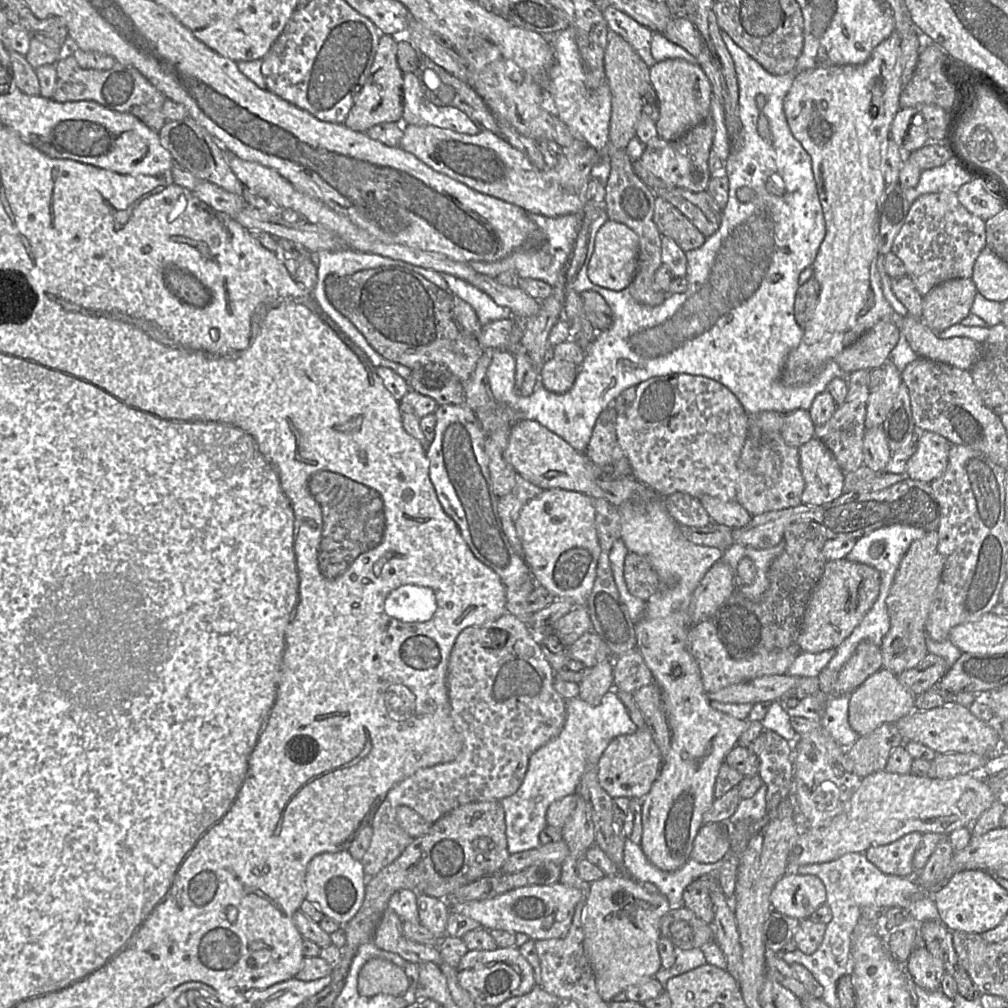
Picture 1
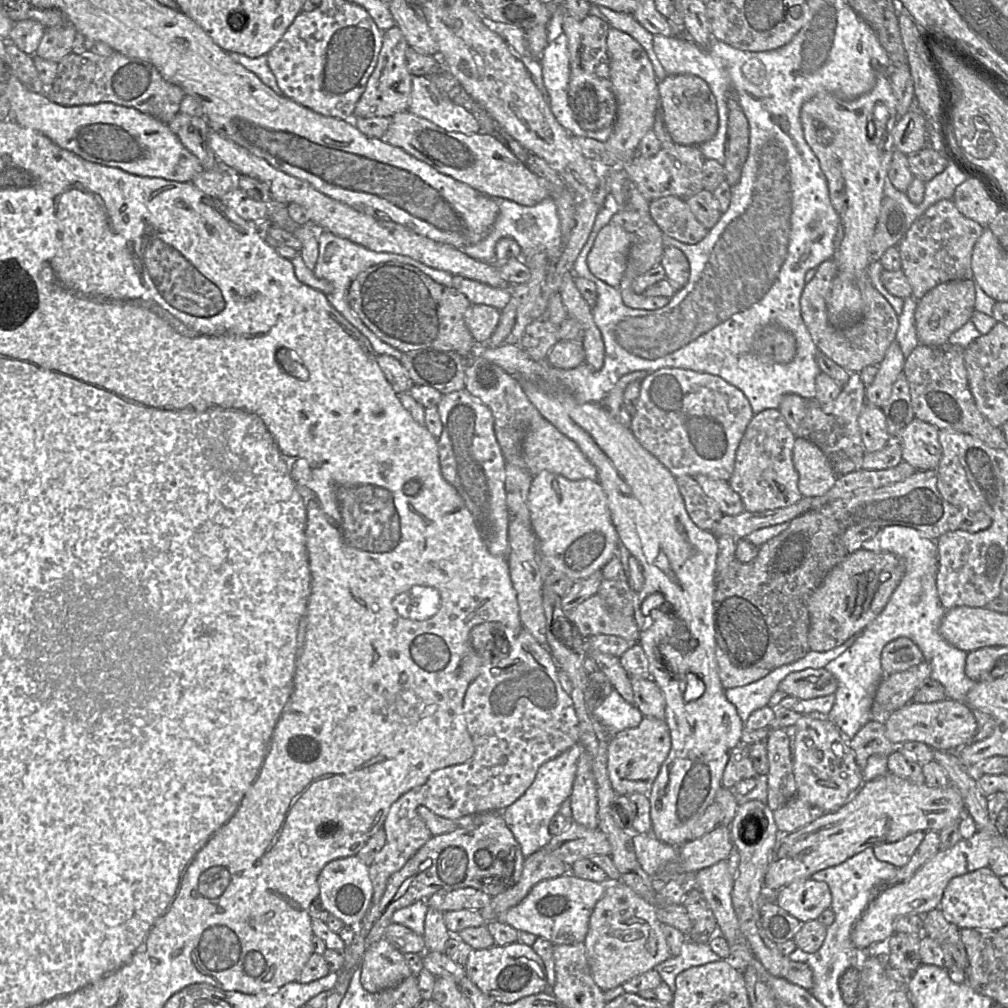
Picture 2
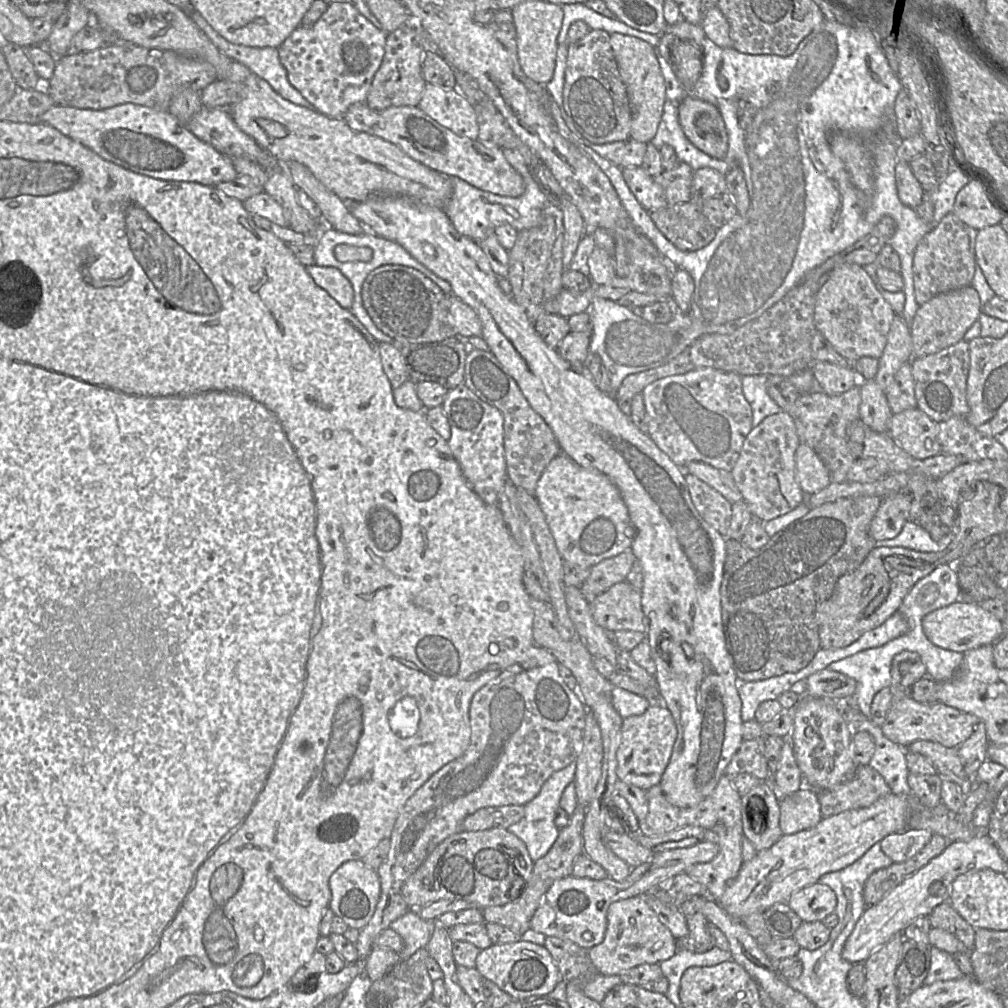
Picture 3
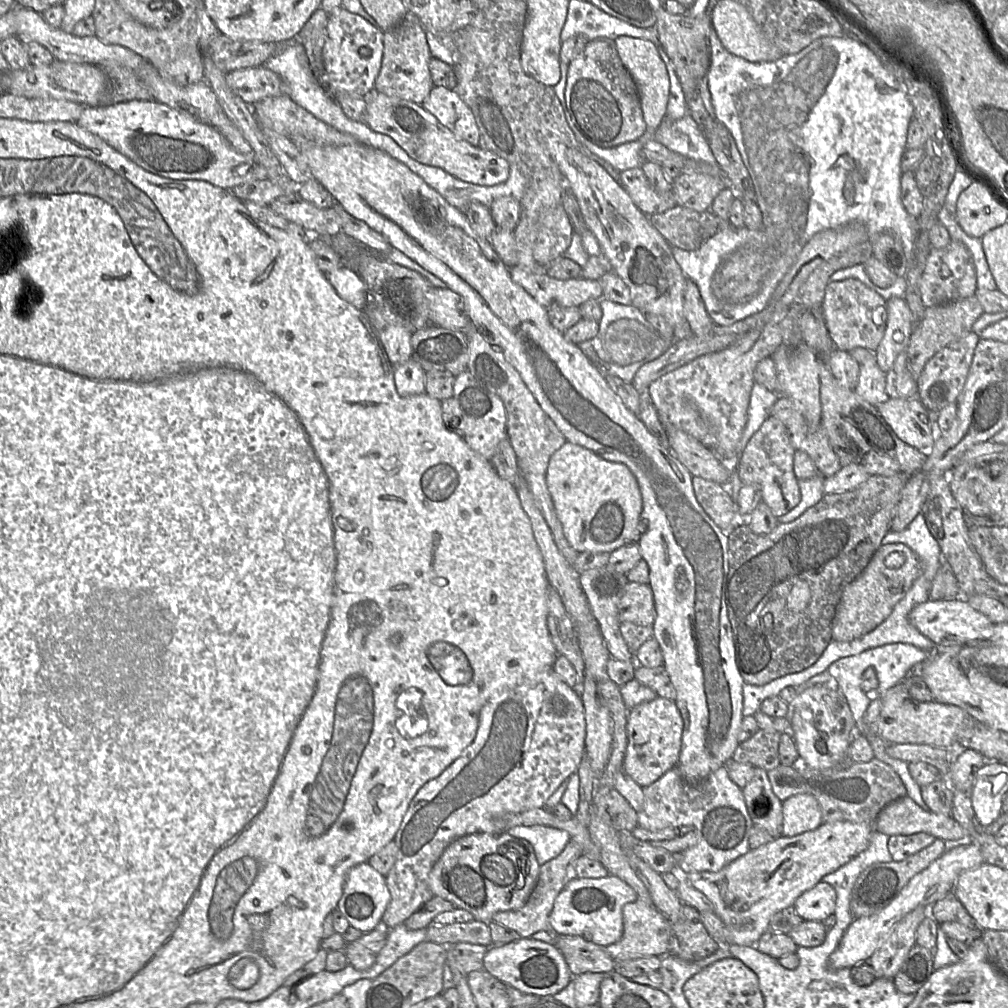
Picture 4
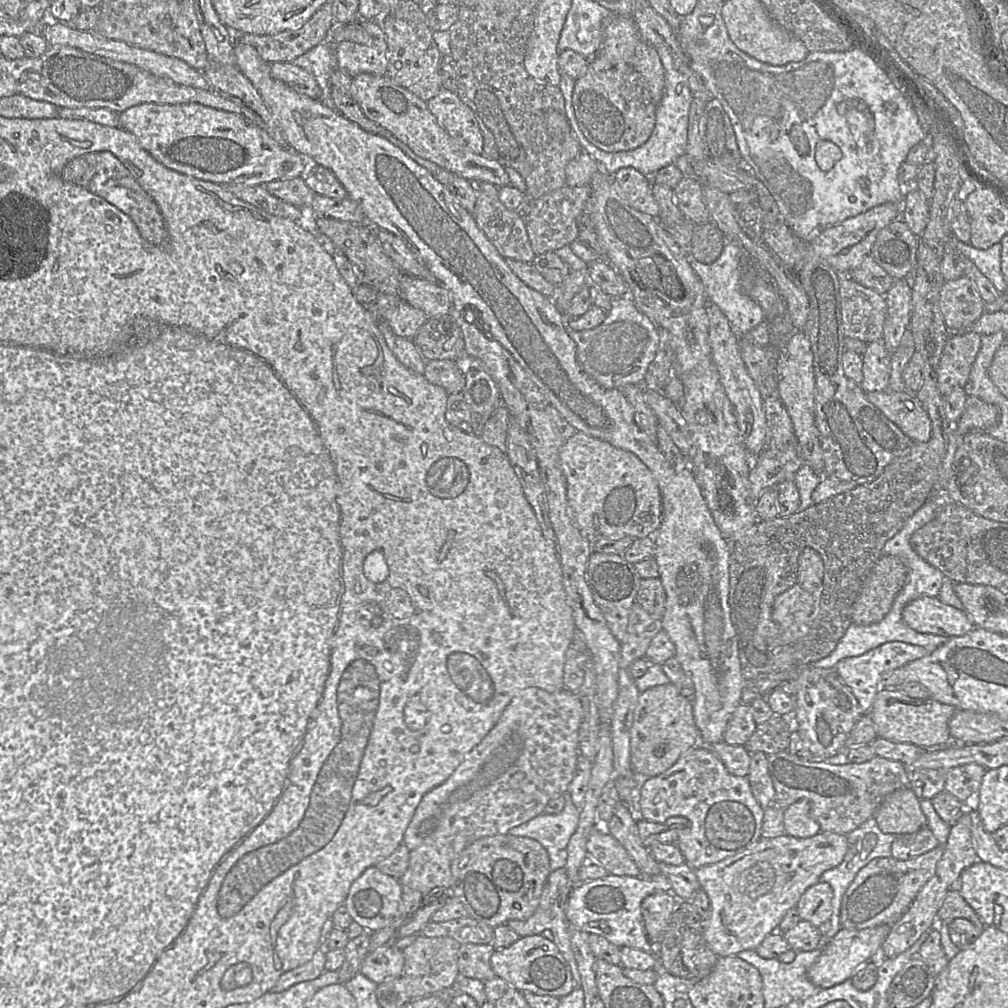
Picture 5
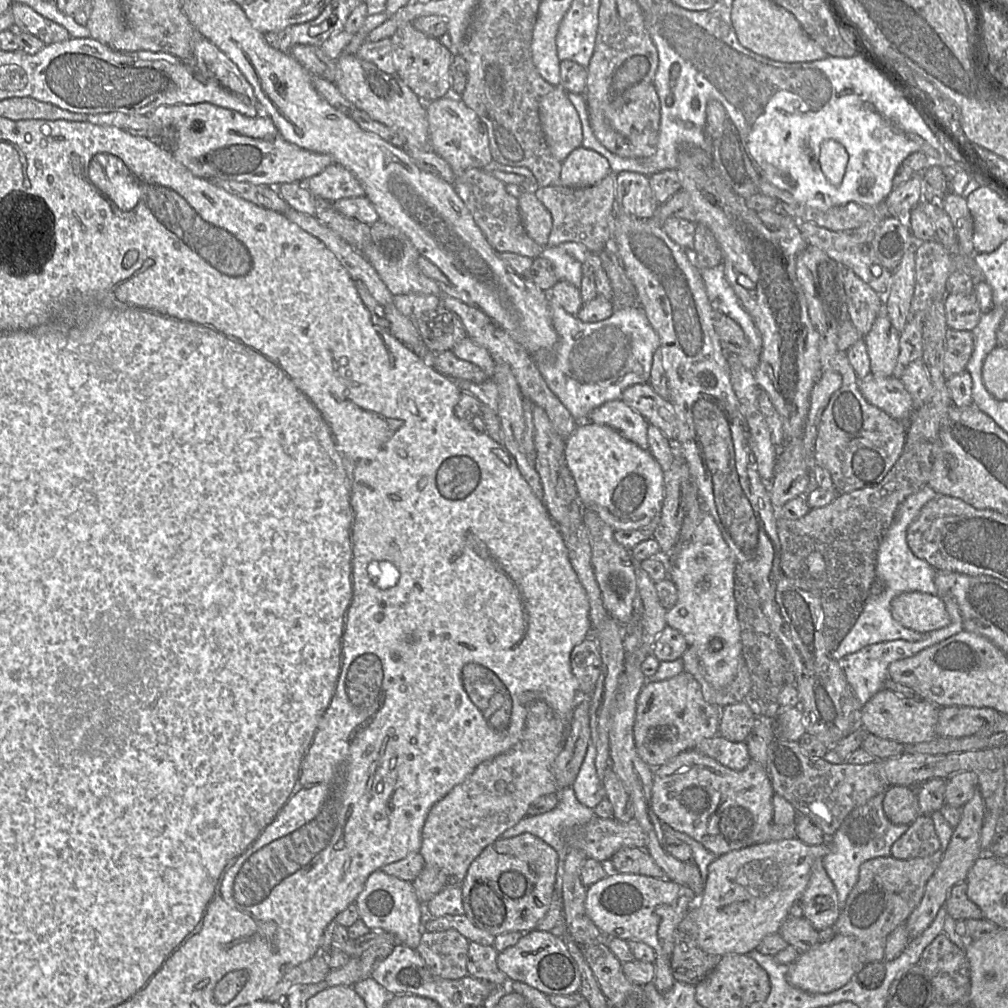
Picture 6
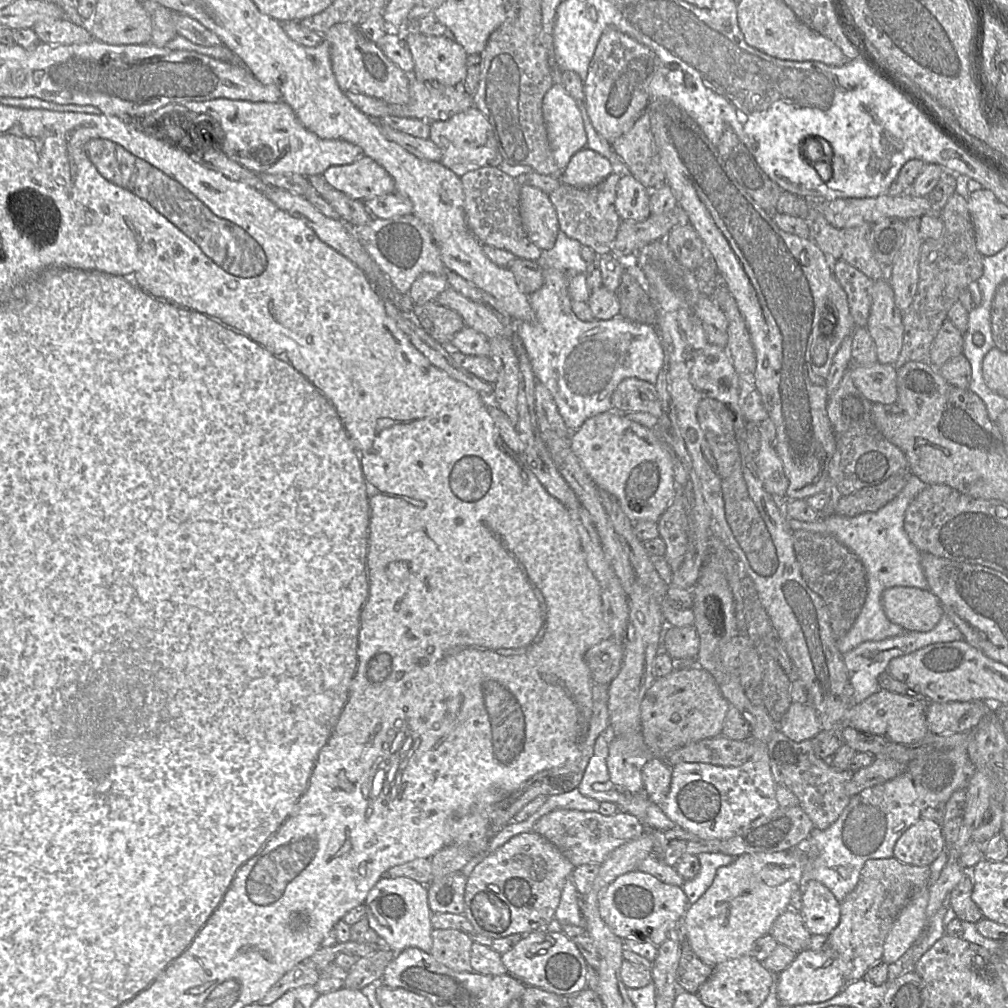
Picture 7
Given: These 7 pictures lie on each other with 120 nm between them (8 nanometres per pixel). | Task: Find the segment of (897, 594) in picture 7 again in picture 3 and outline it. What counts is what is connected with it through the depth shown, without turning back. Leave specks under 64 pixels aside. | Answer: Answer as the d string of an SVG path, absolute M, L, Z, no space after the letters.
M969 599L958 601L937 609L922 619L922 628L927 638L936 646L964 653L987 644L994 644L1003 635L1003 622Z

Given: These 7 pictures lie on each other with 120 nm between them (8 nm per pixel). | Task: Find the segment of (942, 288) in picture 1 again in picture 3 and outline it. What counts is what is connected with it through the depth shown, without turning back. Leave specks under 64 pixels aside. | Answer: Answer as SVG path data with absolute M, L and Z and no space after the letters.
M971 285L940 293L920 305L910 324L913 358L935 354L959 342L981 312L979 294Z

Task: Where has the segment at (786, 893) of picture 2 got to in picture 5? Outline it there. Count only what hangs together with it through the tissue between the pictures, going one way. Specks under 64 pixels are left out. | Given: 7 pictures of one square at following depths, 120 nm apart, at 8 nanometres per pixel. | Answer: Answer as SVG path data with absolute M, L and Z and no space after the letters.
M818 881L800 897L796 909L801 920L819 927L832 916L834 892L829 883Z

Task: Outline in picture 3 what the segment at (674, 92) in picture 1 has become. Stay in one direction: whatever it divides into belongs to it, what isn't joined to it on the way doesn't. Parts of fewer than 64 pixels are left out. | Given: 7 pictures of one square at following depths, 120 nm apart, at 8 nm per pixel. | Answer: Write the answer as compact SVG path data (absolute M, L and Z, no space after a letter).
M692 95L678 104L678 120L689 141L707 155L724 159L728 151L728 135L719 110Z

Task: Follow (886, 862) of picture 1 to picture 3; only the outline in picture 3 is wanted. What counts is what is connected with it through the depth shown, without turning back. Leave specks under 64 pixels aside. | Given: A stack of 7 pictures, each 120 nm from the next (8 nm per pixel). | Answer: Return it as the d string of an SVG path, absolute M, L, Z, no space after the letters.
M905 829L887 835L880 841L882 851L895 863L904 862L918 853L931 839L933 833L927 829Z

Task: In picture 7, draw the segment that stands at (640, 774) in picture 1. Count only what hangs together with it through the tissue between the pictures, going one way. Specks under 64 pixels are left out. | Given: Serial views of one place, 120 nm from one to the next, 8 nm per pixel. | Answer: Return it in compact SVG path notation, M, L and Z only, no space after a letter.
M696 664L656 678L641 702L640 732L653 757L702 739L721 735L730 707L711 673Z

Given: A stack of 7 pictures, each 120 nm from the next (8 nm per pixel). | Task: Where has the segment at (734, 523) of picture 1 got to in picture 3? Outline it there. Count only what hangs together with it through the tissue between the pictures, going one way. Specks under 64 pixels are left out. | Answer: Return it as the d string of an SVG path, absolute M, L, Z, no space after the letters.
M692 461L686 465L685 472L708 484L732 505L742 501L742 496L729 471L714 468L703 462Z

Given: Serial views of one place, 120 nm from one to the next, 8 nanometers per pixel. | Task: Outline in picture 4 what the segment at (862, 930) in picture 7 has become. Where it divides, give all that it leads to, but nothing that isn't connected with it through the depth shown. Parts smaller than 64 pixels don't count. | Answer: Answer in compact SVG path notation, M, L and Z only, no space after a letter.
M935 838L932 844L906 857L901 861L874 863L867 867L857 878L850 899L850 910L854 918L872 915L889 904L917 873L941 856L948 848L942 839Z

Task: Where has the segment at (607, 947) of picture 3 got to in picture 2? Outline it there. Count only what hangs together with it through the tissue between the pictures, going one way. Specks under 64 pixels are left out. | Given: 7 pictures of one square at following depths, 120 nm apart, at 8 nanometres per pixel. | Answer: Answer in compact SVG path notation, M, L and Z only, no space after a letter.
M610 881L605 894L596 903L590 916L584 945L593 980L603 992L622 986L630 979L655 969L672 956L655 907L621 881Z

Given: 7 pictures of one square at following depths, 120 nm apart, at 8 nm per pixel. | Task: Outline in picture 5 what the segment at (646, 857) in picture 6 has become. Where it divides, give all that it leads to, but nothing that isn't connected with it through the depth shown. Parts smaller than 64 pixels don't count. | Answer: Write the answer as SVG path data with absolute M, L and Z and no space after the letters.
M604 828L595 829L587 840L587 855L602 865L610 875L643 877L643 873L625 848Z

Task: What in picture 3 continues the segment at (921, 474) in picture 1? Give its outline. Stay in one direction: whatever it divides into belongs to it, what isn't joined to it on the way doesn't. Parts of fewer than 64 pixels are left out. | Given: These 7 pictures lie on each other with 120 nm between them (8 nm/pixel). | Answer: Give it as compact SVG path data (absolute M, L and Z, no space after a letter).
M918 407L893 414L889 434L896 444L916 460L941 453L938 441L939 423Z

